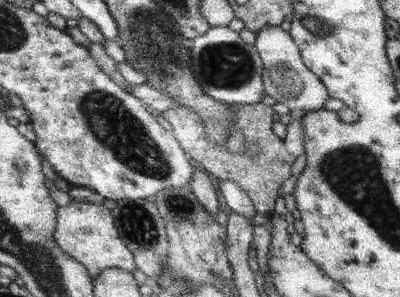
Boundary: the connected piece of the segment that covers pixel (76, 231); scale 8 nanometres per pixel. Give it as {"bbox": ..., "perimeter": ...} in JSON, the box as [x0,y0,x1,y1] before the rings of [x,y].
{"bbox":[57,199,134,280],"perimeter":[[[74,199],[69,206],[59,208],[57,242],[67,253],[85,264],[97,280],[103,270],[120,269],[132,272],[134,253],[122,241],[121,232],[115,224],[114,213],[103,205]]]}

